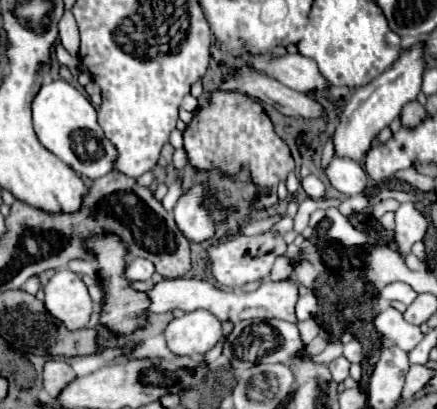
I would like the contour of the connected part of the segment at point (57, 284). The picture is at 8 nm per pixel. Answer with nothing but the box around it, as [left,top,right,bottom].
[45,268,93,330]

